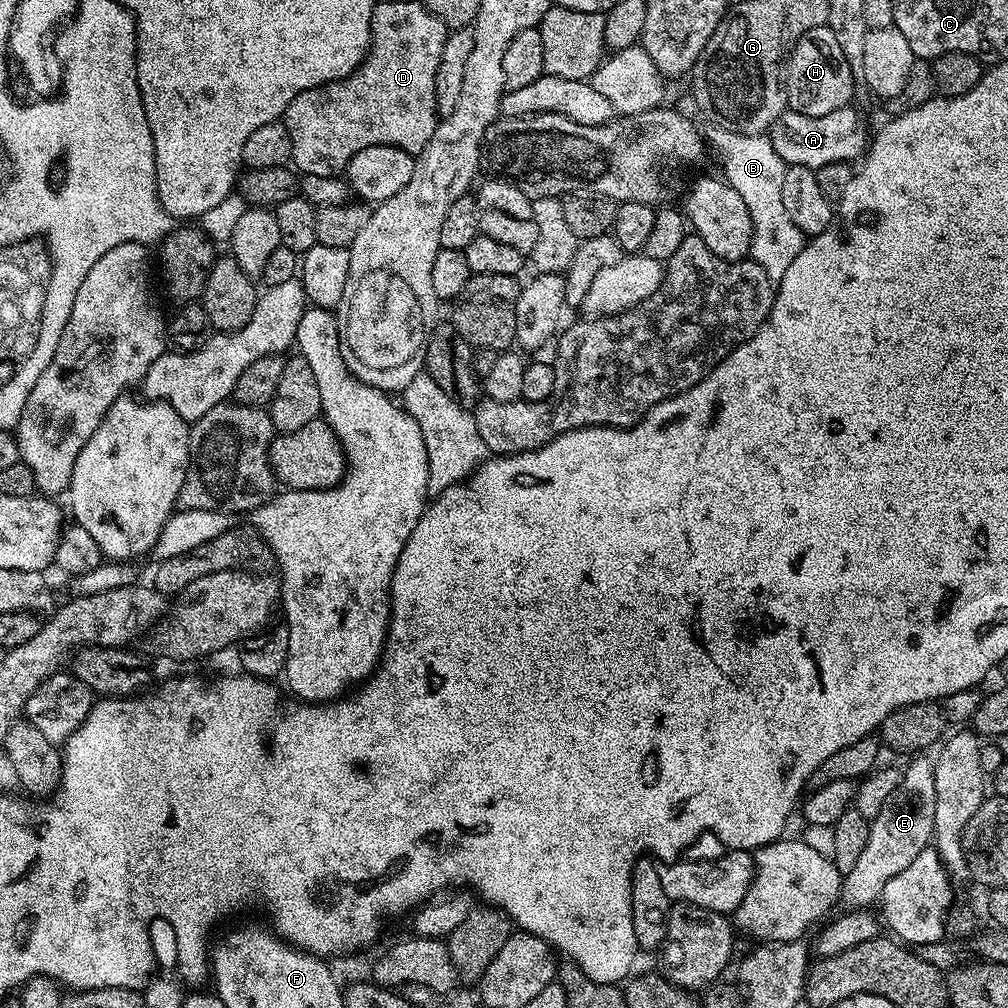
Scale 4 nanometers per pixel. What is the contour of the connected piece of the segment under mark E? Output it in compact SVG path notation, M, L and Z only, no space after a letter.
M916 754L911 757L908 765L903 765L902 775L898 782L898 790L890 794L890 799L886 801L886 806L878 810L878 814L870 821L870 838L866 838L866 847L862 849L862 855L854 865L854 870L843 873L840 886L842 904L848 910L864 910L875 905L880 899L882 890L886 890L886 882L890 878L895 878L899 872L906 870L922 850L926 850L933 843L933 832L935 830L935 766L931 759L927 760L927 755Z

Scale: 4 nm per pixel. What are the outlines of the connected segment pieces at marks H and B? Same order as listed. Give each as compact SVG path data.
M827 26L810 30L794 46L786 60L787 107L798 114L821 116L839 108L847 108L852 101L854 73L848 59L838 46L838 38Z
M724 128L713 131L712 144L720 155L720 164L724 167L723 179L727 180L738 194L742 194L742 202L746 202L746 210L750 210L752 219L752 251L751 259L756 261L762 270L766 270L766 278L778 282L782 274L786 274L790 262L798 258L804 248L806 235L802 229L790 220L782 202L782 178L785 162L778 158L774 146L767 135L742 136L738 132L727 132Z

